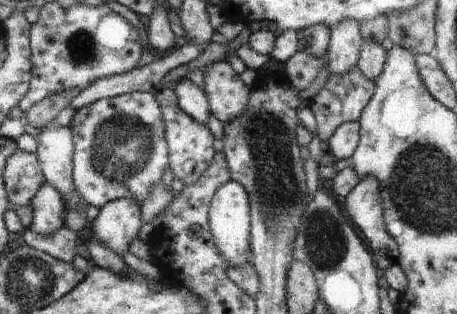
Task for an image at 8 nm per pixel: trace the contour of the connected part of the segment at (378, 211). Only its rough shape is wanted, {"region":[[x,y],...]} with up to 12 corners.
{"region":[[361,177],[341,199],[381,272],[398,249],[383,223],[373,177]]}

